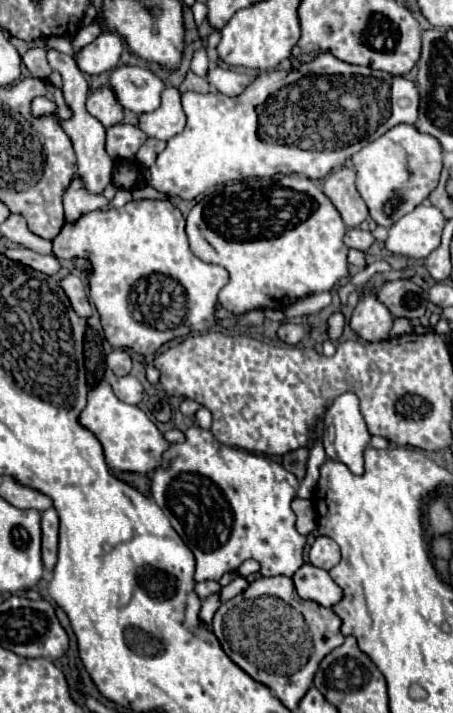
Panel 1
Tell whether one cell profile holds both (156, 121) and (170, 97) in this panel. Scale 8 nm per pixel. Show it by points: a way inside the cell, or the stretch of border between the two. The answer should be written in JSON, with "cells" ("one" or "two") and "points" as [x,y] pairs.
{"cells":"one","points":[[168,111]]}

